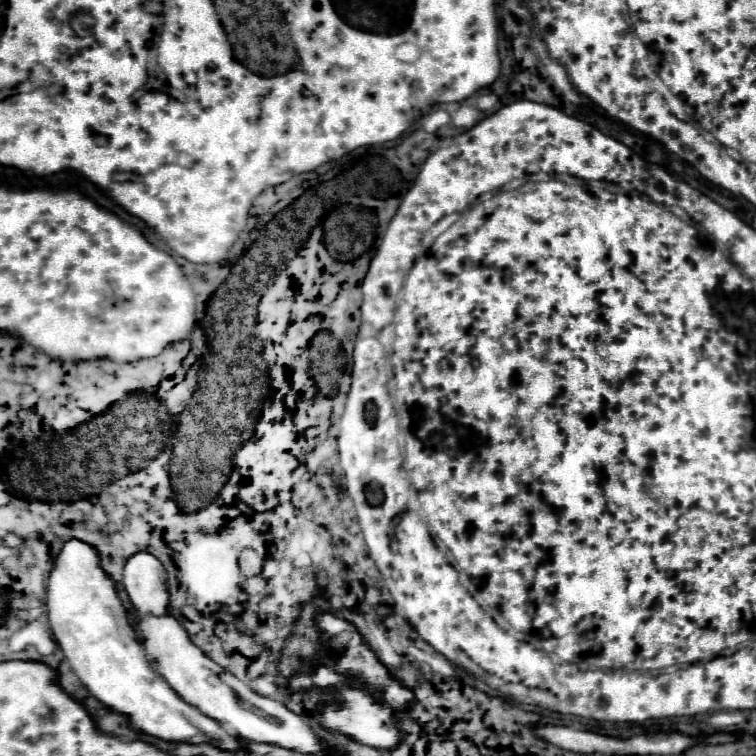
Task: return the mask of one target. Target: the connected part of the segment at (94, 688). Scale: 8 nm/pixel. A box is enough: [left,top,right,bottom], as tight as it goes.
[47,538,235,750]

